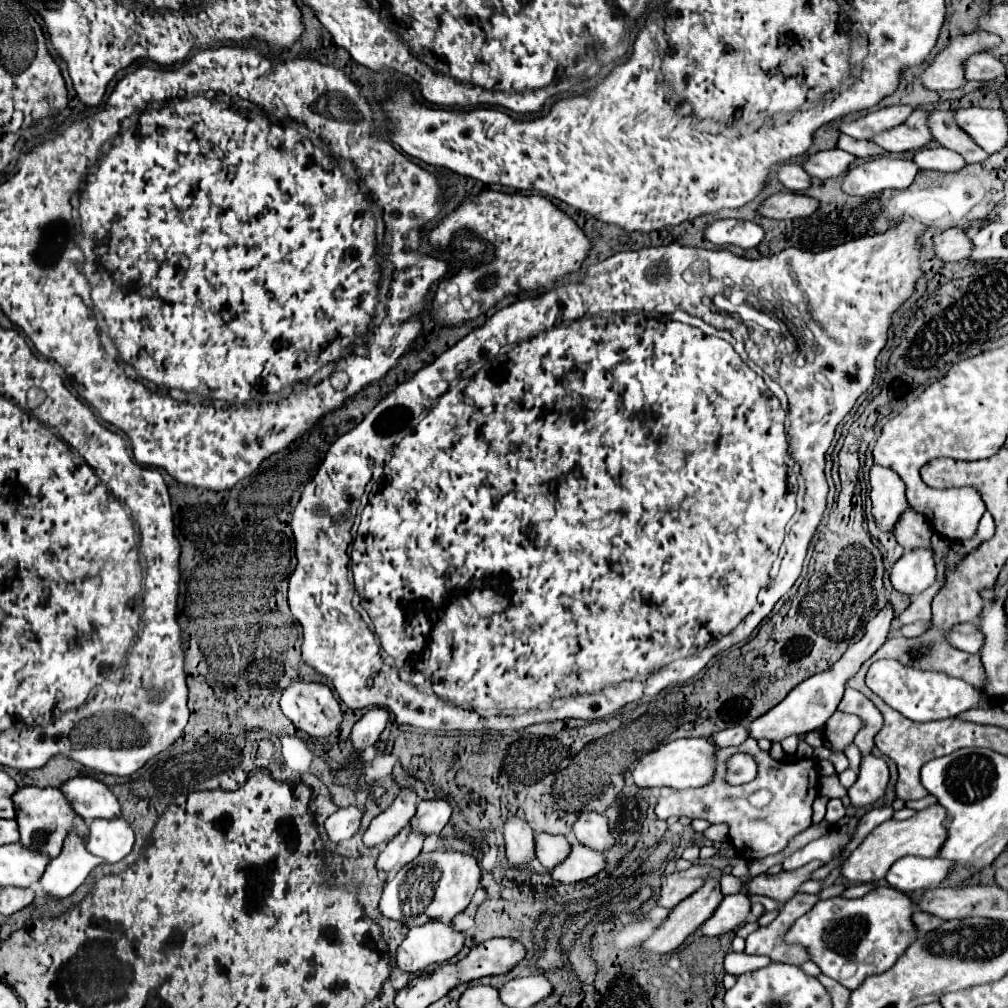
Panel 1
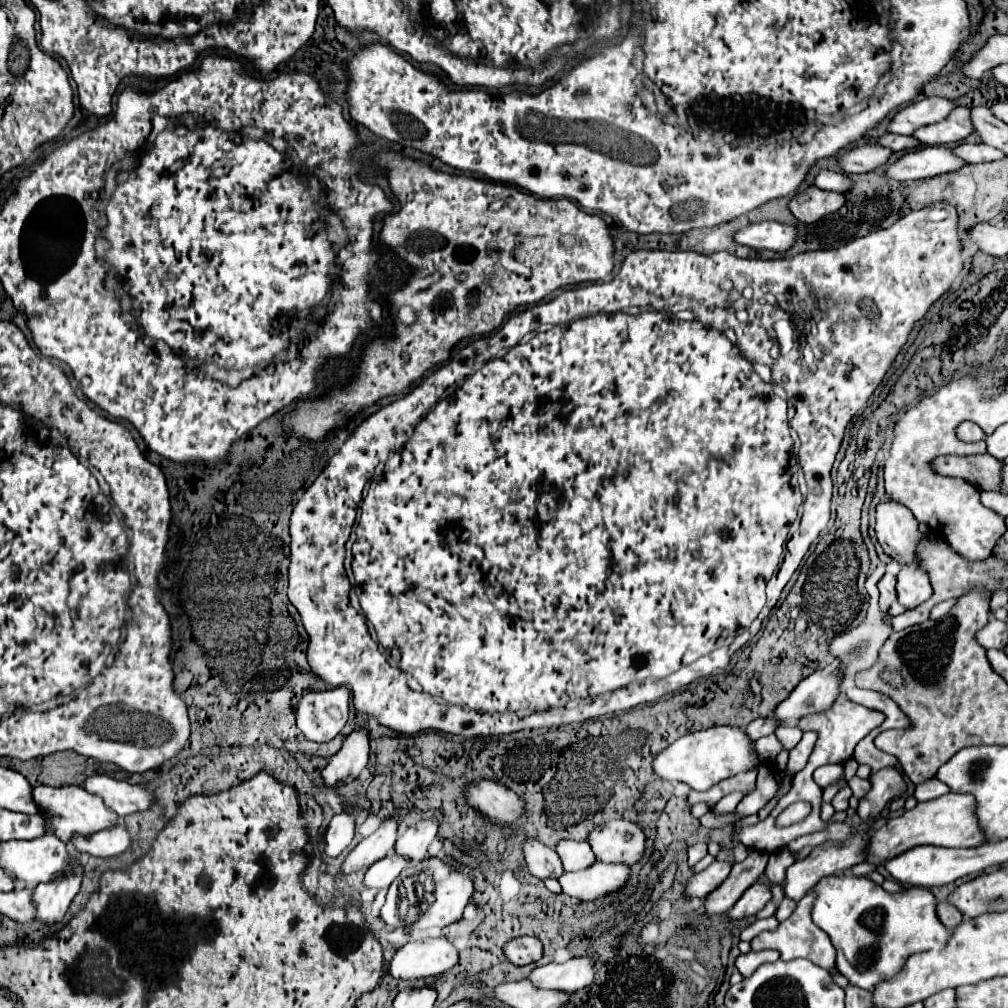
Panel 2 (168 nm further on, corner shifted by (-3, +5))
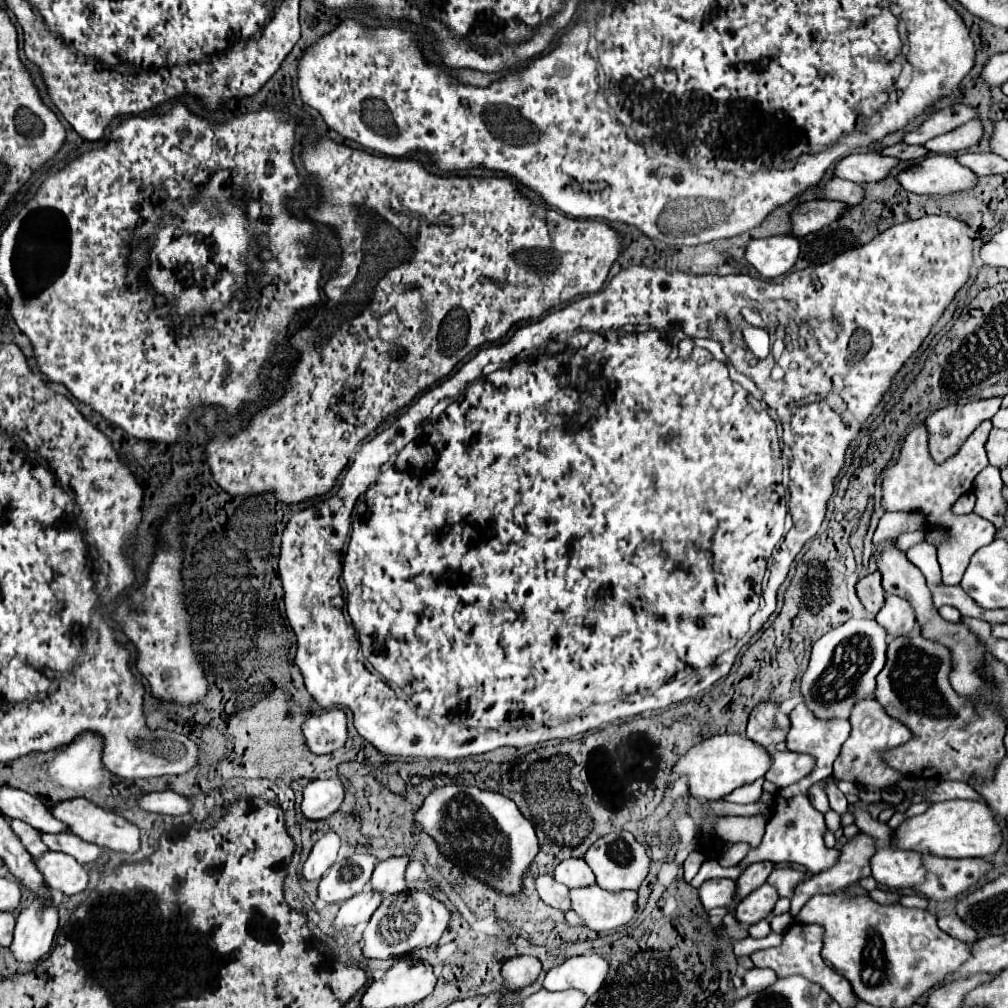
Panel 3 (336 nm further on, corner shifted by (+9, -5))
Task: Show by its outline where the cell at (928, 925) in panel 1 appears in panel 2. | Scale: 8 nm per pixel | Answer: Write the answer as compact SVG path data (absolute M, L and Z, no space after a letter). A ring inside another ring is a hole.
M937 903L937 917L947 929L955 929L963 921L963 915L949 903Z

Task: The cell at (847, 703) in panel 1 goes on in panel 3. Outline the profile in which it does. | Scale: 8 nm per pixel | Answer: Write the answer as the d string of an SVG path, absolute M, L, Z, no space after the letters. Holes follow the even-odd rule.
M877 699L859 701L853 707L849 721L851 721L851 735L843 743L841 753L833 763L833 777L837 781L851 781L851 783L857 783L857 785L869 785L869 787L879 787L879 789L887 789L887 787L893 787L895 783L903 781L905 775L895 771L893 767L889 767L885 763L883 755L889 749L899 747L913 737L911 731L907 729L907 725L903 725L899 719L889 717L887 711L883 709L883 705Z

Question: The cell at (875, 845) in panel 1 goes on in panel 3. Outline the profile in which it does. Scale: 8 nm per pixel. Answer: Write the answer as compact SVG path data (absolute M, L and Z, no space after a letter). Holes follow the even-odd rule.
M943 801L931 805L923 815L909 817L899 829L895 829L893 843L899 849L911 849L919 853L933 853L939 857L989 857L997 853L1003 843L1001 827L995 815L983 801Z

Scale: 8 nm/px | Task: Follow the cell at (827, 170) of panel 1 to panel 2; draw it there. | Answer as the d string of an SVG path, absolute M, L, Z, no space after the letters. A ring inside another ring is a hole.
M857 145L853 149L847 149L843 157L837 157L837 165L843 173L867 173L873 171L889 161L893 151L879 147L879 145Z

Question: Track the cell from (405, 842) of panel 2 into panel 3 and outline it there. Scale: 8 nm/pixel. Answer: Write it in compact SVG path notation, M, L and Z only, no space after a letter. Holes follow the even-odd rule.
M391 857L387 861L381 861L371 877L371 889L379 891L383 895L397 895L405 893L405 867L407 867L407 857Z

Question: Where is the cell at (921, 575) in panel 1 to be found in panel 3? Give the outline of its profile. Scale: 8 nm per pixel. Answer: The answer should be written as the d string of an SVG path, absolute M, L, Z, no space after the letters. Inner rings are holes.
M887 595L885 605L875 619L893 637L907 637L915 627L915 615L911 605L897 595Z

